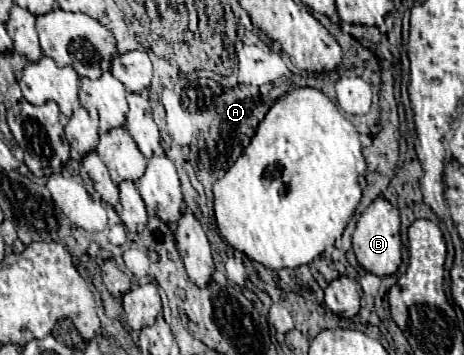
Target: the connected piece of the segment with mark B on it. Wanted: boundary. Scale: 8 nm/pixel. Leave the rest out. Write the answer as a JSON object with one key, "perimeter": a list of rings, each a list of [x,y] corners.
{"perimeter":[[[385,197],[375,199],[359,217],[355,233],[353,233],[353,251],[355,257],[359,261],[359,265],[369,271],[375,273],[379,277],[391,275],[397,271],[399,263],[401,263],[401,237],[399,237],[399,211],[397,207],[393,207]]]}

